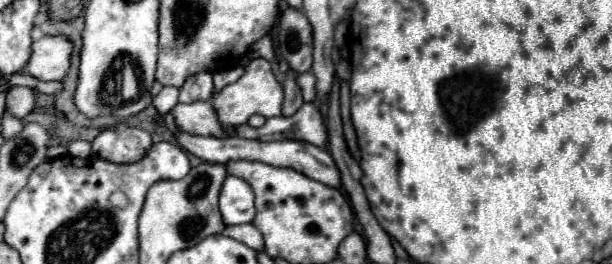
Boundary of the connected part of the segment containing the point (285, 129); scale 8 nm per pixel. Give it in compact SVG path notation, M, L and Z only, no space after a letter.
M304 103L292 117L272 117L260 129L240 125L236 127L236 135L242 139L258 139L258 141L296 139L312 143L316 147L322 147L326 143L326 127L320 109L314 103Z

